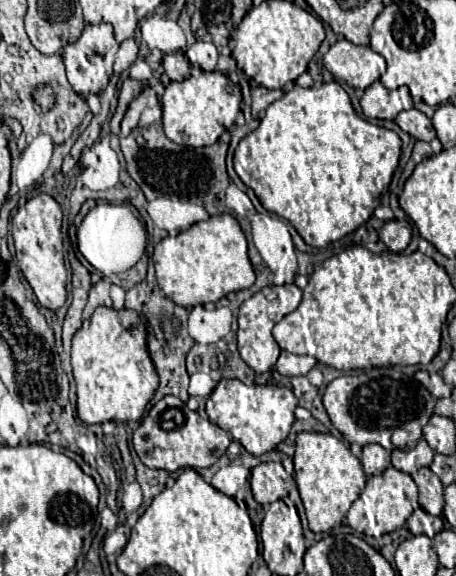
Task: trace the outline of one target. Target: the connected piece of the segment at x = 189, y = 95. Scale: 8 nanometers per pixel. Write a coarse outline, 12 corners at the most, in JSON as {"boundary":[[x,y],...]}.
{"boundary":[[222,72],[170,82],[166,136],[210,146],[240,112],[242,94]]}

